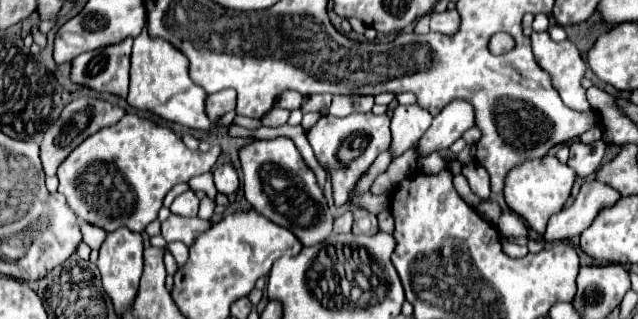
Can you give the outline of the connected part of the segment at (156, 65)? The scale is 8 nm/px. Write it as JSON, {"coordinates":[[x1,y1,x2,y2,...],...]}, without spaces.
{"coordinates":[[144,25,142,33,134,39,132,47,132,65,130,65,130,93,128,93,128,103,136,109,146,109,152,111,168,121,180,123,190,129,213,129,216,127,228,126,232,123,235,111,224,115,212,123,206,115,206,93,194,85,194,81,188,75,188,61,186,57,174,49,164,39,156,39,148,35,148,29]]}

